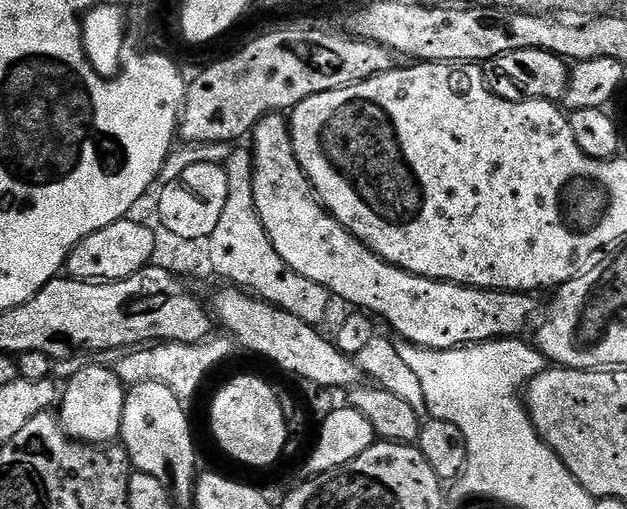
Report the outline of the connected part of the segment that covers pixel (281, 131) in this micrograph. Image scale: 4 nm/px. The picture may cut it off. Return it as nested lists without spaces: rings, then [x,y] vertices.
[[[282,114],[265,116],[255,126],[249,139],[255,142],[249,147],[252,155],[253,200],[273,249],[285,261],[285,265],[289,265],[289,269],[301,273],[301,277],[309,281],[317,281],[317,285],[324,287],[336,300],[344,299],[355,306],[352,308],[362,309],[380,320],[383,318],[396,331],[394,334],[398,338],[425,349],[444,351],[469,343],[487,343],[491,339],[510,339],[524,334],[522,331],[527,327],[527,318],[535,311],[535,303],[531,300],[534,298],[530,294],[522,291],[485,291],[482,287],[464,287],[462,283],[426,279],[386,263],[358,237],[349,234],[319,202],[315,188],[297,161],[291,140],[291,125]]]

